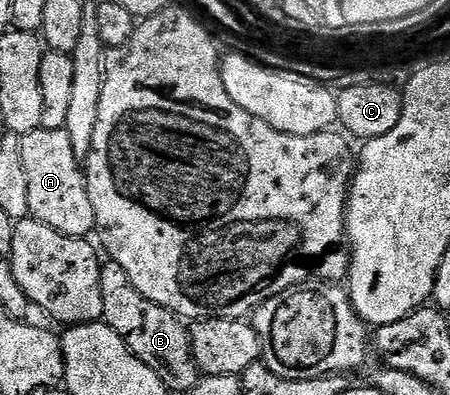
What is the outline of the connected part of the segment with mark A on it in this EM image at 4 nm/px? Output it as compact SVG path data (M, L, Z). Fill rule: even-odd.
M37 129L22 138L24 172L28 174L30 216L64 235L89 238L95 232L94 212L88 200L86 175L72 151L72 139L65 129Z

